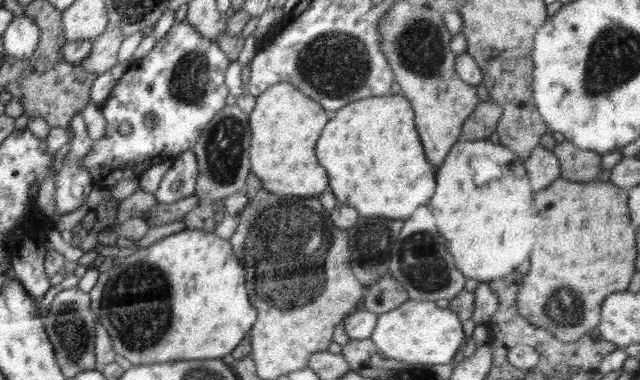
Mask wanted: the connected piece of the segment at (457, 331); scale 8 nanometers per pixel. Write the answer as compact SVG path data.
M409 299L397 308L380 314L370 339L383 356L408 363L447 364L465 340L462 322L445 304Z

